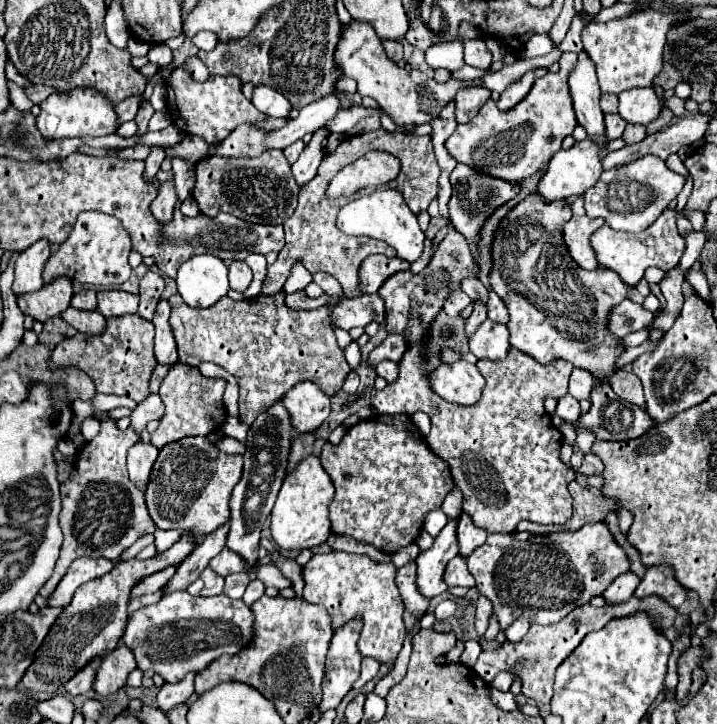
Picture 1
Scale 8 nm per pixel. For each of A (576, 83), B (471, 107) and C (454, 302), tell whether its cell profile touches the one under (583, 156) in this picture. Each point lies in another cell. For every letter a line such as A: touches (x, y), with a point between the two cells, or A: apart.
A: touches (596, 137)
B: apart
C: apart

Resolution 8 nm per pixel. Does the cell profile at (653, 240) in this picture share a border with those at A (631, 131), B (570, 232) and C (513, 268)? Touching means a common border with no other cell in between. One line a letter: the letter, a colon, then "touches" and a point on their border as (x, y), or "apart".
A: apart
B: touches (592, 246)
C: touches (616, 273)

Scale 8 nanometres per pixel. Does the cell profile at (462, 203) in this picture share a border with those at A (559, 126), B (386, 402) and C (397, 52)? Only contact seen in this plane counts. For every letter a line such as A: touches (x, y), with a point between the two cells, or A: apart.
A: touches (488, 174)
B: touches (466, 241)
C: apart

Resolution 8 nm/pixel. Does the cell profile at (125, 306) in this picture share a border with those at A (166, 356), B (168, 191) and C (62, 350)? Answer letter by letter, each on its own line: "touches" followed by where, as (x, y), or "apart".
A: apart
B: apart
C: touches (121, 316)

